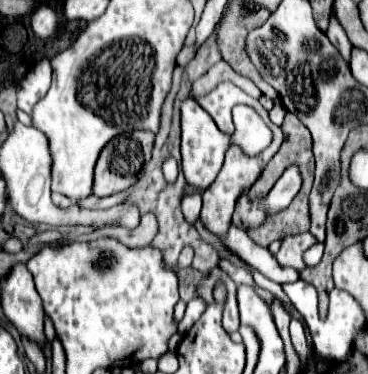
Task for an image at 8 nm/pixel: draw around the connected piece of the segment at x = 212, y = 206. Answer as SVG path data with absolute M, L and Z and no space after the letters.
M273 123L273 145L269 145L269 149L265 149L265 151L259 155L259 159L245 159L245 155L241 155L241 149L239 149L237 145L229 145L229 149L227 149L227 153L225 153L225 163L223 163L223 167L221 167L221 171L219 171L215 183L209 185L209 187L203 191L201 219L203 219L205 227L207 227L211 233L221 235L221 237L227 235L227 231L229 231L229 227L231 227L231 215L233 215L233 209L235 209L235 205L237 205L237 199L253 187L253 183L259 179L261 171L267 167L269 159L279 151L279 147L281 147L283 141L285 141L285 135L283 135L281 127Z

